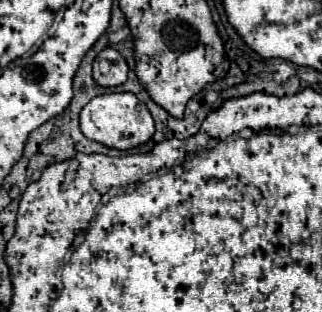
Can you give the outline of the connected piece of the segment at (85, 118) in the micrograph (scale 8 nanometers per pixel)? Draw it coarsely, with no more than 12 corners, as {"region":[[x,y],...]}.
{"region":[[131,92],[95,96],[79,126],[117,150],[155,132],[147,106]]}

